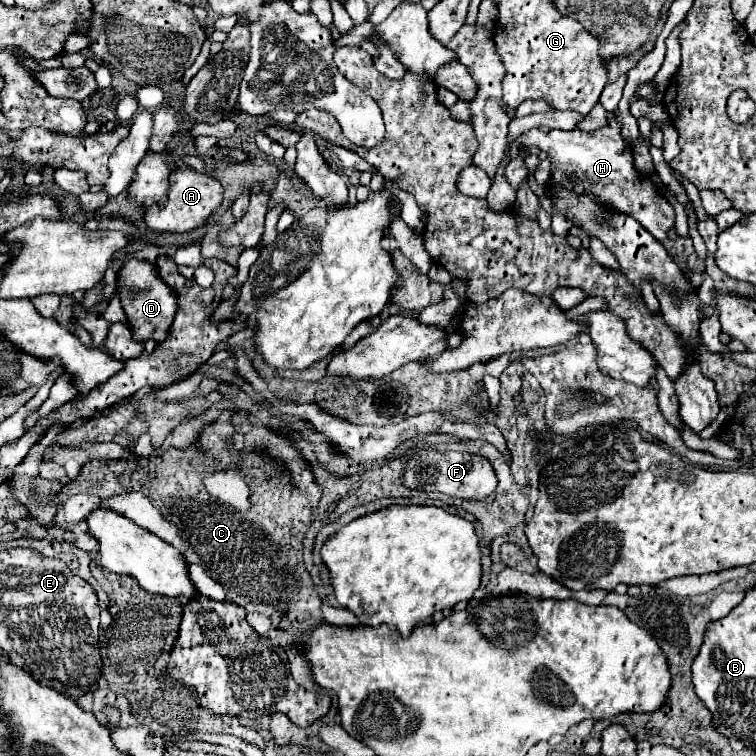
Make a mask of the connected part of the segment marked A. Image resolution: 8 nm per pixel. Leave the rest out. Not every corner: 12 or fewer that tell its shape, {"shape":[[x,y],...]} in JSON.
{"shape":[[180,165],[148,229],[186,233],[222,203],[216,179]]}

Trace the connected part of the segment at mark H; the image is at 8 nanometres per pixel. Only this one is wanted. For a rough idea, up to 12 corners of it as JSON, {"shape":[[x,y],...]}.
{"shape":[[620,123],[594,133],[530,129],[514,143],[548,155],[554,185],[634,217],[704,273],[692,239],[668,237],[674,207],[634,167]]}

